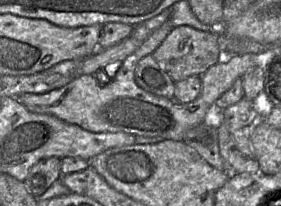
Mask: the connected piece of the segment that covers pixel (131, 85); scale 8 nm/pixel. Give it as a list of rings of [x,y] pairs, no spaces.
[[[167,20],[155,29],[140,47],[121,62],[114,77],[106,84],[101,84],[96,74],[87,74],[77,76],[65,86],[47,93],[26,93],[16,98],[32,113],[55,116],[90,132],[125,132],[137,136],[181,140],[189,128],[205,120],[208,109],[231,88],[235,80],[256,65],[264,63],[265,56],[253,53],[225,55],[225,58],[201,75],[201,92],[192,102],[181,103],[176,99],[157,96],[136,84],[135,68],[140,59],[153,54],[173,28]]]

